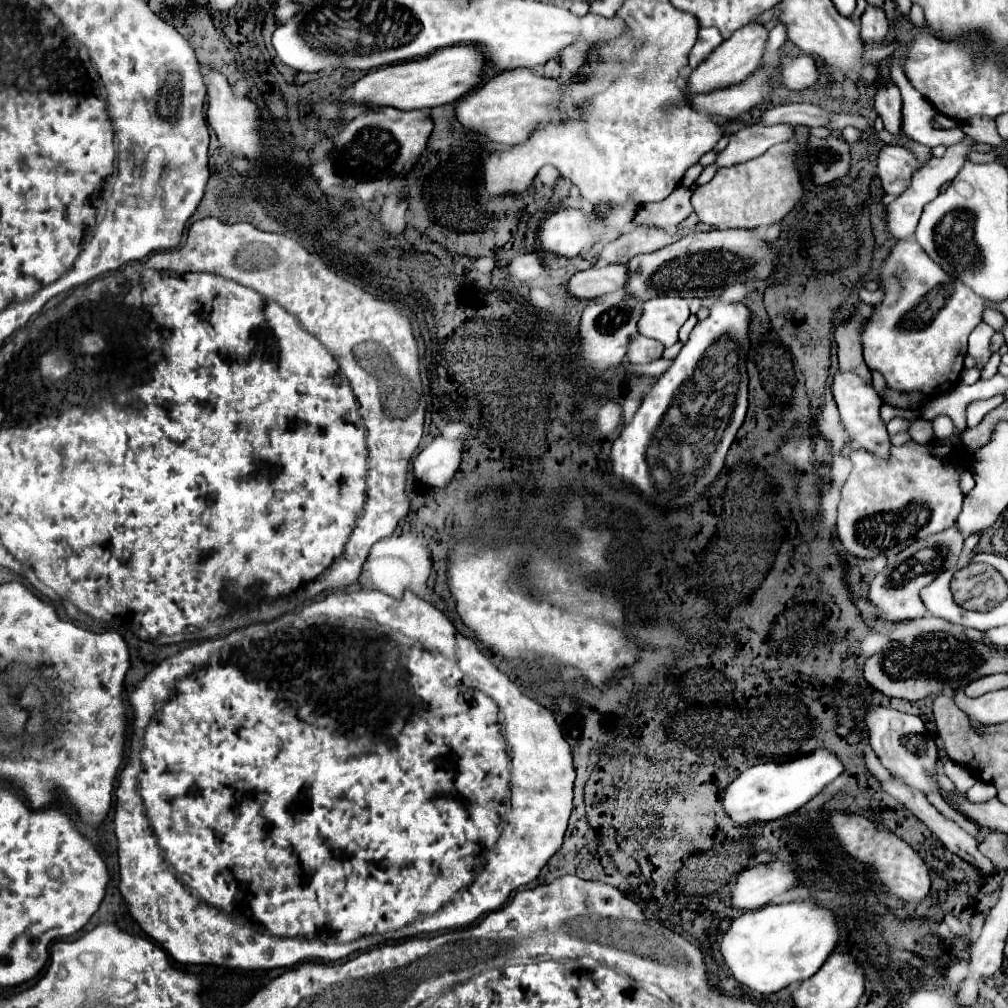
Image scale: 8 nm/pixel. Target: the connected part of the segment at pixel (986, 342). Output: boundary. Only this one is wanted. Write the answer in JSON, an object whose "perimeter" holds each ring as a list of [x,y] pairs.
{"perimeter":[[[984,321],[980,325],[976,325],[976,329],[970,333],[970,341],[968,341],[968,355],[978,359],[978,369],[982,369],[986,365],[986,361],[990,359],[992,351],[990,351],[990,337],[994,335],[992,327],[988,327]]]}

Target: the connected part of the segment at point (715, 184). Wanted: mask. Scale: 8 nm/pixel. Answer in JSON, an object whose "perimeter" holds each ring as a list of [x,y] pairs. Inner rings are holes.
{"perimeter":[[[786,141],[770,147],[762,157],[722,167],[714,179],[694,189],[692,205],[698,219],[718,229],[754,229],[782,221],[802,199],[802,177],[796,169],[796,141]]]}

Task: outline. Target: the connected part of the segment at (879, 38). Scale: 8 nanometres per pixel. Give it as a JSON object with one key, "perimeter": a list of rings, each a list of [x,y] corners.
{"perimeter":[[[866,7],[864,15],[860,17],[860,29],[862,29],[864,41],[882,45],[888,35],[888,21],[886,21],[884,11],[878,7]]]}

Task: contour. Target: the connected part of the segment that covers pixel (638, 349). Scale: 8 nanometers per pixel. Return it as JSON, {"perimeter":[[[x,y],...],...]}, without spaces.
{"perimeter":[[[636,335],[630,341],[630,349],[626,353],[626,359],[630,363],[650,363],[660,359],[664,353],[664,345],[656,343],[654,339],[648,339],[644,335]]]}

